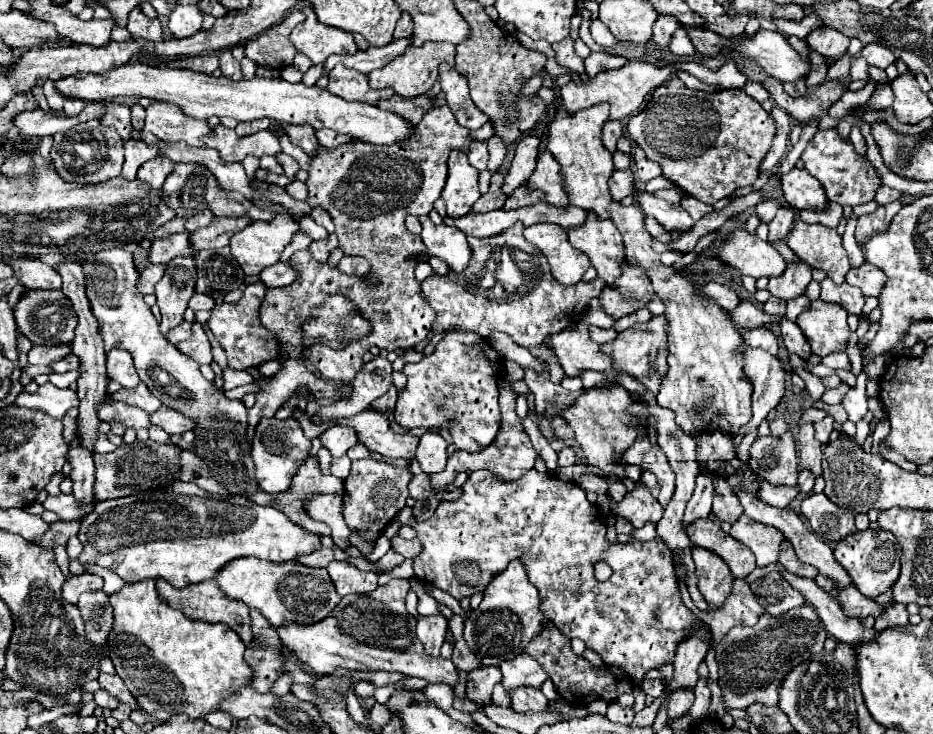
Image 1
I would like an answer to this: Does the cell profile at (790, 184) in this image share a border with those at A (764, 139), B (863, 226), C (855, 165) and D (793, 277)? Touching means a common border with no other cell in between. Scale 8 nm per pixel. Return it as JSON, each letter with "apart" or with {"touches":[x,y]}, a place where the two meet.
{"A":"apart","B":"apart","C":{"touches":[820,183]},"D":"apart"}

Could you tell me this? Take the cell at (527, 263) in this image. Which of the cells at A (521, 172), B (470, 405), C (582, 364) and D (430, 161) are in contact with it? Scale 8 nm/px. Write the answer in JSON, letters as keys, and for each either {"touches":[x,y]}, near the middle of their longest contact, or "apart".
{"A":"apart","B":{"touches":[468,331]},"C":{"touches":[562,330]},"D":{"touches":[429,305]}}

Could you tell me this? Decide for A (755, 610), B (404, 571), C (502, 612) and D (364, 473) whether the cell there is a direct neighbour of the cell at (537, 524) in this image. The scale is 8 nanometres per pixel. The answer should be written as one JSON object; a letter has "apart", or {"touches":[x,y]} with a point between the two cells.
{"A":{"touches":[681,599]},"B":{"touches":[413,568]},"C":{"touches":[527,577]},"D":{"touches":[399,511]}}

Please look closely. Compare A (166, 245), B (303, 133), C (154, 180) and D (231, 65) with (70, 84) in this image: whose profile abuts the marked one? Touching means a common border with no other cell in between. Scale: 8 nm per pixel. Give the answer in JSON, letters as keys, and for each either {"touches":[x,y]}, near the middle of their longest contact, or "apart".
{"A":"apart","B":{"touches":[300,124]},"C":"apart","D":{"touches":[231,78]}}

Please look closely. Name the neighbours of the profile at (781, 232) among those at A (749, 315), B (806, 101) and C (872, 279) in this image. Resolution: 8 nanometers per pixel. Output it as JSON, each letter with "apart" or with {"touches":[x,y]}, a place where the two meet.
{"A":"apart","B":"apart","C":"apart"}

